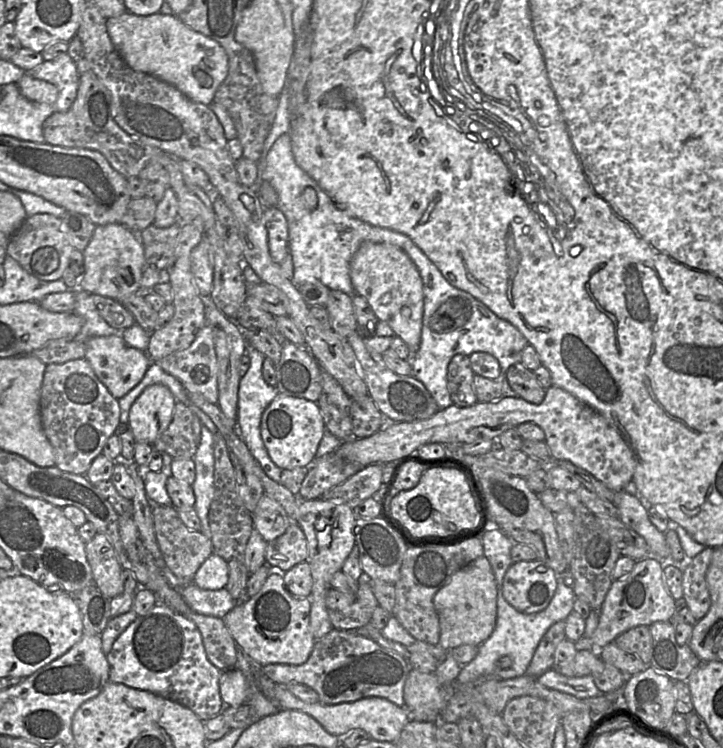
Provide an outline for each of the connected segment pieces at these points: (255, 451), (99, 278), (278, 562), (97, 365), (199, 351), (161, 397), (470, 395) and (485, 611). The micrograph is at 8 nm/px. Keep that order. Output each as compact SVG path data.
M247 344L246 353L244 355L248 355L250 358L250 366L246 374L241 377L239 383L237 403L238 432L253 457L260 464L264 473L272 480L279 483L283 469L276 466L271 460L260 433L262 414L279 392L276 387L267 384L262 376L262 365L265 356L249 344Z
M119 223L96 225L92 239L83 251L83 255L84 272L79 281L82 290L121 303L131 294L140 291L145 259L144 246L137 232Z
M291 522L284 534L267 542L265 559L270 566L279 567L284 572L293 566L306 561L307 541L301 527L296 522Z
M121 334L90 338L86 342L85 359L116 399L122 398L132 390L142 380L151 362L154 362L146 352L128 345Z
M206 323L191 345L155 361L165 372L178 379L188 393L202 395L208 402L218 401L218 361L213 332Z
M153 384L143 390L129 412L128 424L136 443L154 443L171 423L176 402L163 384Z
M456 354L447 368L447 387L453 402L458 407L469 407L477 403L473 386L474 372L469 356Z
M481 556L454 572L434 595L434 608L440 625L438 646L451 650L461 645L479 647L493 633L497 618L497 589L491 565Z

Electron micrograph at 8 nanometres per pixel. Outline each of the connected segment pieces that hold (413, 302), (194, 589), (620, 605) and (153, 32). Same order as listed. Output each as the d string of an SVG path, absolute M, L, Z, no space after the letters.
M364 242L351 259L350 278L354 292L368 302L378 321L386 322L414 354L421 341L424 295L420 273L410 257L393 245Z
M188 583L177 590L179 590L193 612L203 615L223 619L238 604L225 588L204 590L194 583Z
M654 557L644 558L636 561L629 574L614 580L600 608L595 631L591 637L583 636L575 642L576 650L598 651L631 628L670 621L675 611L675 599L664 583L664 564Z
M126 11L118 17L108 18L106 28L113 46L130 68L173 85L194 102L205 105L214 103L215 92L228 73L227 54L216 41L187 27L176 15L160 12L139 16Z

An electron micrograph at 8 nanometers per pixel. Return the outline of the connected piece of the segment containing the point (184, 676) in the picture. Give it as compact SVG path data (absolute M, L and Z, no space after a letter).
M158 603L146 614L139 615L118 636L106 658L109 663L109 681L178 702L192 710L202 721L220 714L225 708L219 690L222 671L208 660L199 629L194 622L168 606Z

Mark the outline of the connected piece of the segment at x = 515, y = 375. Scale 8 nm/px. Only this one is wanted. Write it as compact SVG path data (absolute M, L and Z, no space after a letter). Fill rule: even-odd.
M521 362L509 367L506 379L516 396L525 401L539 404L545 399L546 390L539 384L534 373Z

